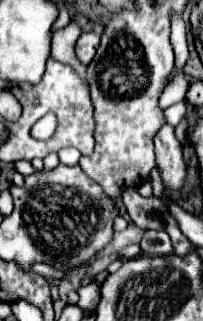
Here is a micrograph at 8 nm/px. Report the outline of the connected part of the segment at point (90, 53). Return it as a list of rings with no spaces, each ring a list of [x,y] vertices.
[[[81,33],[79,41],[75,45],[75,53],[77,53],[79,61],[85,63],[85,65],[89,65],[89,61],[97,53],[97,45],[99,45],[99,35],[97,33]]]

